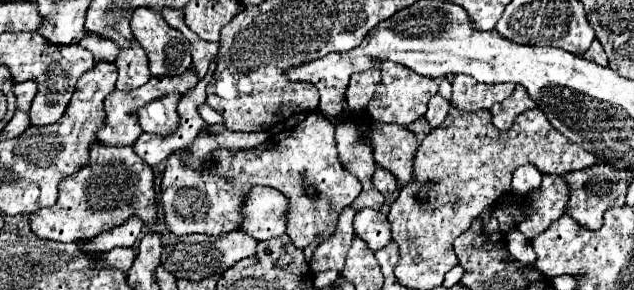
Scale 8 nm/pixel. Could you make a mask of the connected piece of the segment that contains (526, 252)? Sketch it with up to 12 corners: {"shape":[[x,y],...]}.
{"shape":[[519,229],[507,233],[507,249],[519,263],[537,259]]}

